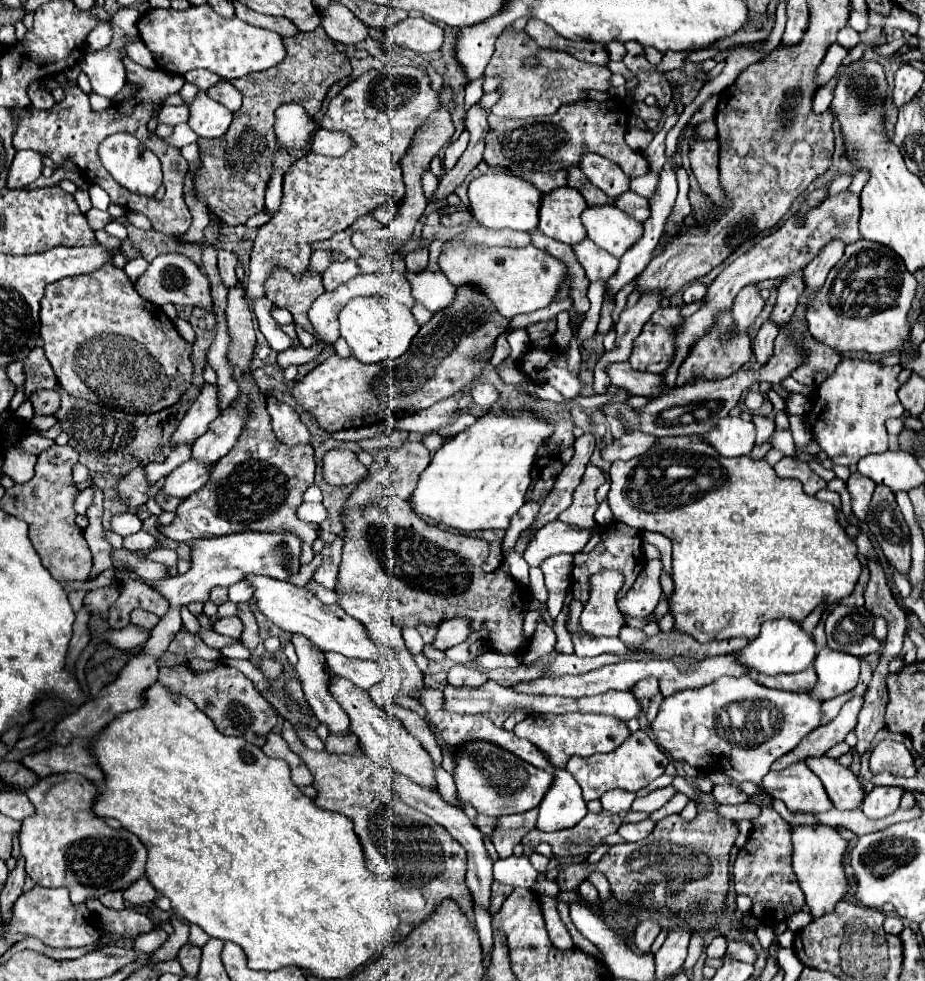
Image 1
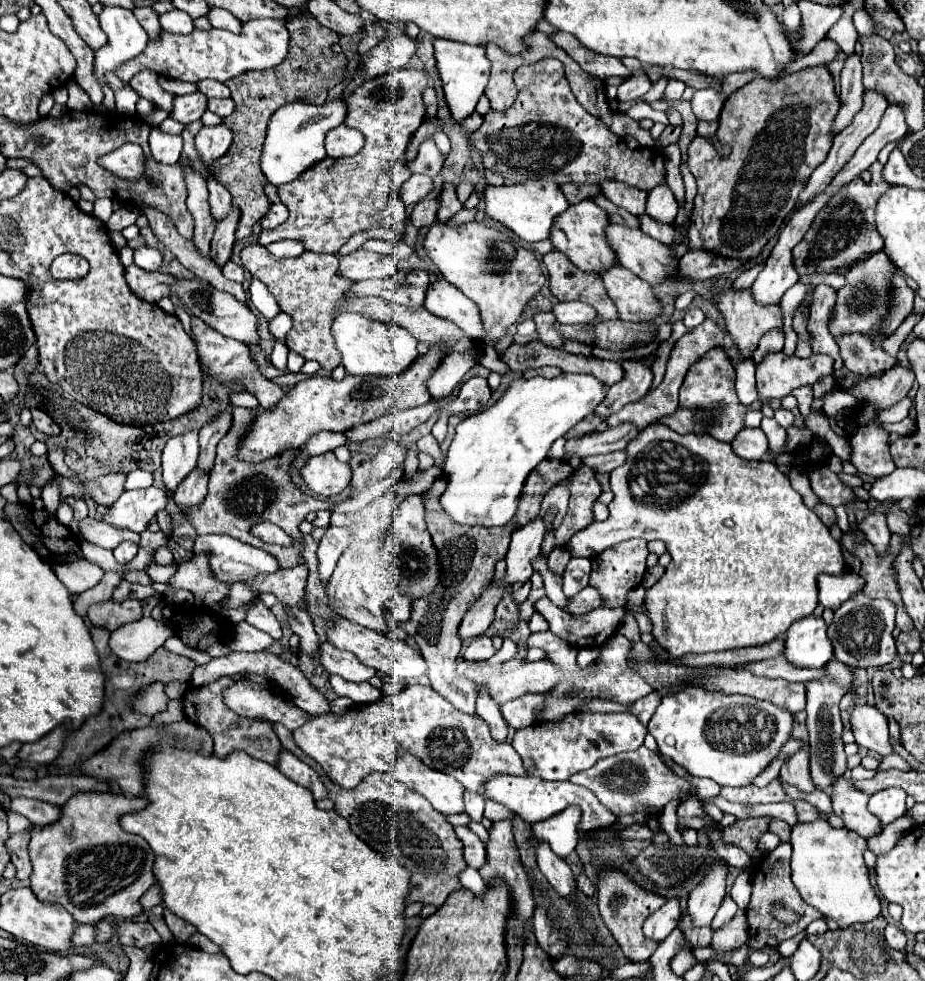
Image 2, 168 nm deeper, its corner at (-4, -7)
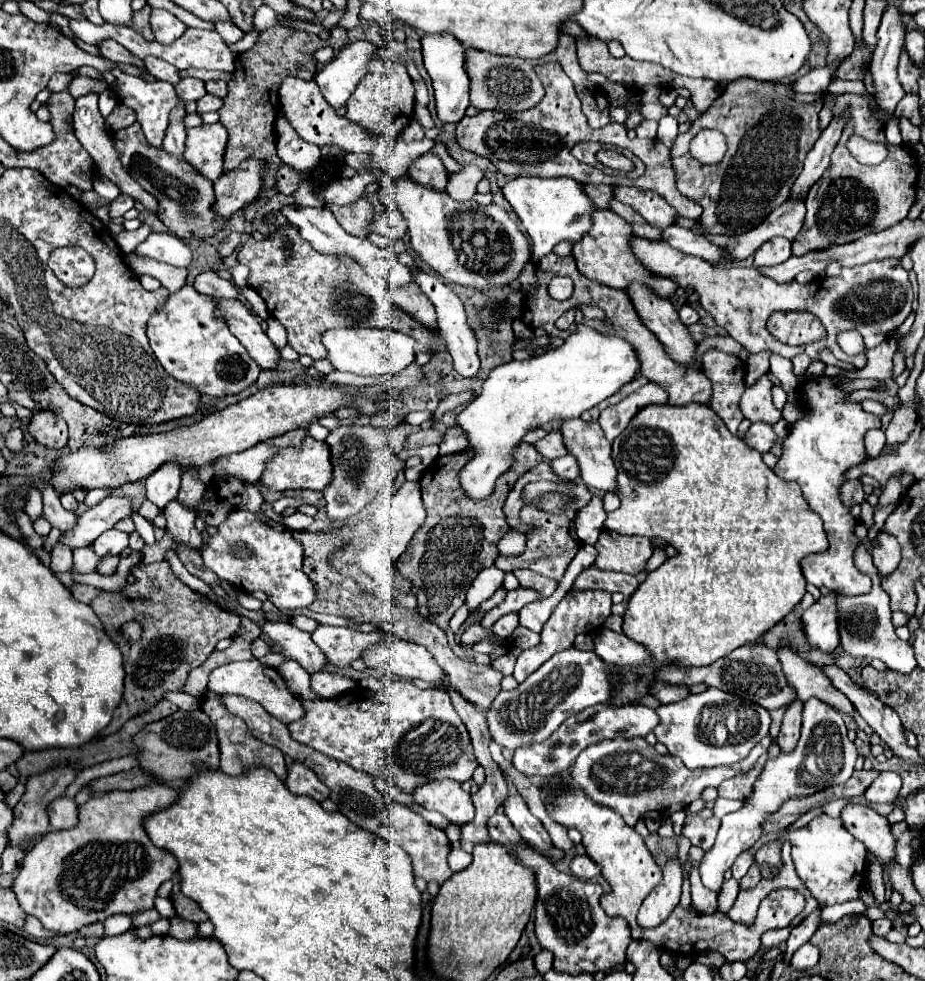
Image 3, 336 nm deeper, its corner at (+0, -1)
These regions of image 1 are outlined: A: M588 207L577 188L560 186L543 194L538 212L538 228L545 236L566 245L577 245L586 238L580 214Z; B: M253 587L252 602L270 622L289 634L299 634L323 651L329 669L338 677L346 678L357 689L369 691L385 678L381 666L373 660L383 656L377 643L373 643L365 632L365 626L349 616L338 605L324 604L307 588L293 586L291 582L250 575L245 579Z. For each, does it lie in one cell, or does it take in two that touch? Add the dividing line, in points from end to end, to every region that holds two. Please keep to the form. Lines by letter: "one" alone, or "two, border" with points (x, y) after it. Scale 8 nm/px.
A: one
B: two, border (324, 653), (327, 651), (337, 651), (347, 657), (372, 660)

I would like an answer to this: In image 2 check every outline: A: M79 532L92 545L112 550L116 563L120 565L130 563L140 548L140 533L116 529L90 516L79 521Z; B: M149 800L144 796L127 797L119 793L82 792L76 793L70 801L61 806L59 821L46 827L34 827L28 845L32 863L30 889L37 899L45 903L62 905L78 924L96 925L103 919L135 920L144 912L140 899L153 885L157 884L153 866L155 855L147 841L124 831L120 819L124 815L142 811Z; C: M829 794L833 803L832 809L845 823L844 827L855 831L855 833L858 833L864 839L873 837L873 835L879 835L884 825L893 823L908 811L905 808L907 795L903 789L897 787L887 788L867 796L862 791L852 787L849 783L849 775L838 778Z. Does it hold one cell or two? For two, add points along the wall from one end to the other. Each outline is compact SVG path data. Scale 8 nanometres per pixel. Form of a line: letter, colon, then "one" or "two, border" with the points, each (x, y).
A: two, border (138, 545), (132, 540), (126, 539), (111, 549)
B: one
C: two, border (869, 796), (867, 809), (882, 826)

